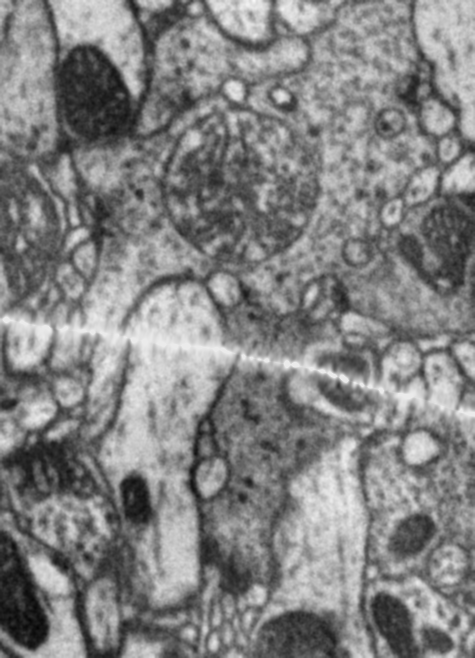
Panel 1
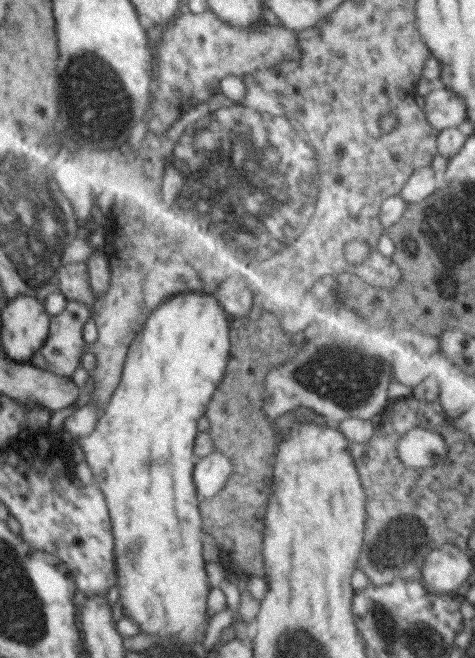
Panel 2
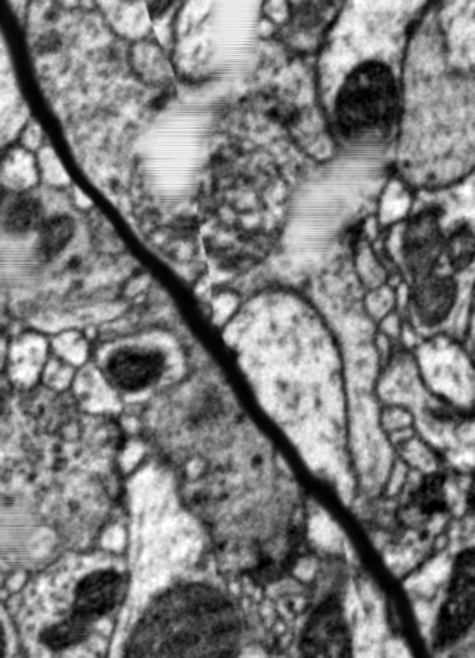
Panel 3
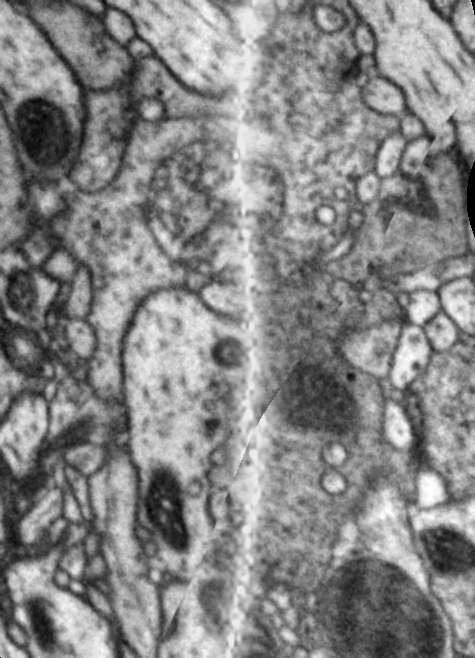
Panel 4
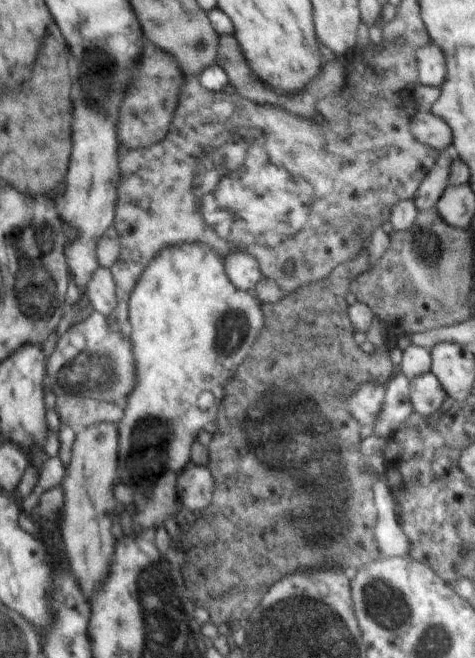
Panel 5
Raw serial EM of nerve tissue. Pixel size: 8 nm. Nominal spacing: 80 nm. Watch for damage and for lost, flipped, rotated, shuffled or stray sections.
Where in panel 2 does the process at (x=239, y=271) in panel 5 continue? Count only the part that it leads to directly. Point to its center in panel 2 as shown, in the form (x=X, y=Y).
(x=237, y=300)

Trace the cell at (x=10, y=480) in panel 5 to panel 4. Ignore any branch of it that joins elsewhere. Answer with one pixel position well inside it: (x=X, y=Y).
(x=43, y=513)

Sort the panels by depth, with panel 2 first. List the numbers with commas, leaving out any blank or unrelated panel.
2, 1, 3, 4, 5

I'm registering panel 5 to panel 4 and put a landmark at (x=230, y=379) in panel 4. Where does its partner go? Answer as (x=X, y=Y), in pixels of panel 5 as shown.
(x=228, y=358)

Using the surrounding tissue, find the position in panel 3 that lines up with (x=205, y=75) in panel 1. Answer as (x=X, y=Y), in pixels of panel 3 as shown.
(x=255, y=93)

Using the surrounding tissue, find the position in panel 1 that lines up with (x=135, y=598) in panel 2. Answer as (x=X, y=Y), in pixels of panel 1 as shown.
(x=138, y=596)

